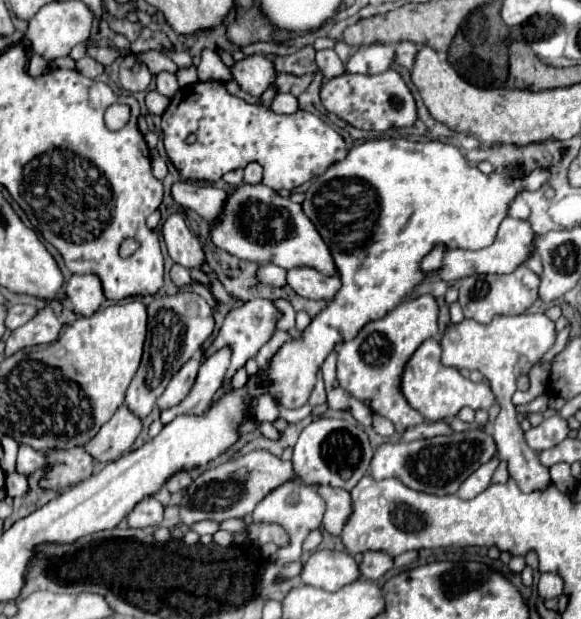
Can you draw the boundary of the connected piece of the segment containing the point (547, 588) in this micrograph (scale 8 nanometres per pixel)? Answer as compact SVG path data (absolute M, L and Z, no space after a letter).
M547 572L547 574L541 574L541 580L539 580L539 594L543 600L549 600L549 598L555 598L563 592L563 578L555 572Z

